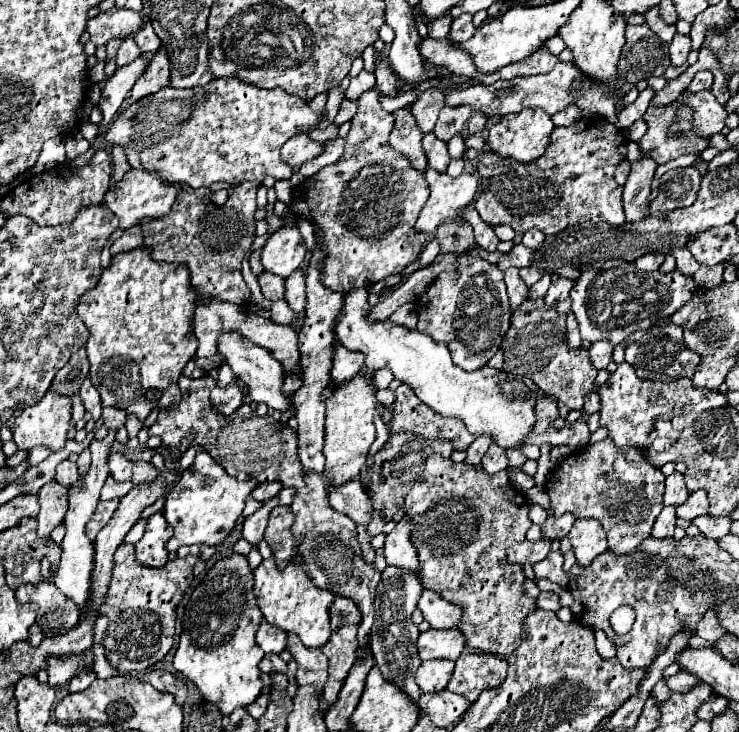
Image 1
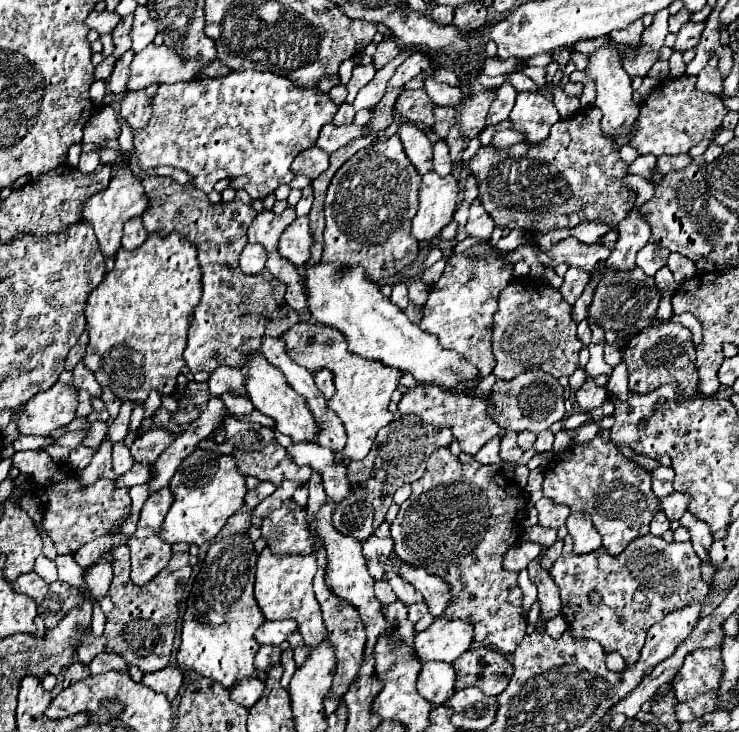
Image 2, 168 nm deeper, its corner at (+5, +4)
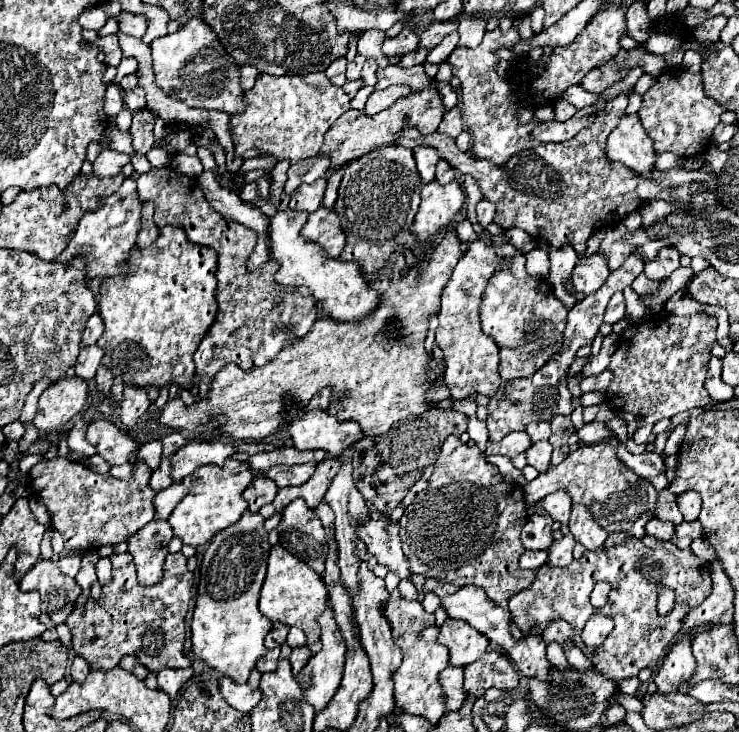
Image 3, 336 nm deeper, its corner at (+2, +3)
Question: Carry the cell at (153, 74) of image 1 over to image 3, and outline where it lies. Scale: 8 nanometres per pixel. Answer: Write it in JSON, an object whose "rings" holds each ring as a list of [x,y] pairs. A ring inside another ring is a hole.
{"rings":[[[142,110],[140,114],[134,114],[132,128],[130,128],[134,154],[144,156],[144,154],[148,154],[150,148],[154,146],[154,138],[152,138],[154,122],[156,122],[156,118],[154,118],[152,110]]]}

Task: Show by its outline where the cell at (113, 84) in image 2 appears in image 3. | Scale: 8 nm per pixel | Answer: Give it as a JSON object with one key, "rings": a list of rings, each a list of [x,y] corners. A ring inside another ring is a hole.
{"rings":[[[136,88],[134,92],[126,92],[124,102],[126,102],[130,112],[138,112],[138,110],[144,110],[148,106],[146,104],[146,92],[142,88]]]}

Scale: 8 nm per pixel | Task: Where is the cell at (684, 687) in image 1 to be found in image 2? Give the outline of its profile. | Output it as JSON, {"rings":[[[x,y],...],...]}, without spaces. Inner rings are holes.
{"rings":[[[721,647],[697,649],[685,657],[683,667],[671,681],[679,703],[697,699],[699,695],[717,689],[721,677]]]}

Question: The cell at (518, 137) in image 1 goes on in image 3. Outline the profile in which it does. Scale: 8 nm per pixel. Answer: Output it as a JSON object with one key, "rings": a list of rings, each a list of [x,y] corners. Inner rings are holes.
{"rings":[[[566,100],[564,102],[558,102],[556,106],[554,106],[554,112],[556,112],[556,120],[558,122],[566,122],[566,120],[570,120],[574,114],[576,114],[576,106],[572,106],[572,104],[568,104]]]}

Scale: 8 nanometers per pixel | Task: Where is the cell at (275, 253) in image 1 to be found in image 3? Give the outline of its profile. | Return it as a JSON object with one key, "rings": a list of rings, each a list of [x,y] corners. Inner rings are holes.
{"rings":[[[320,206],[316,212],[310,214],[302,232],[306,234],[308,240],[318,242],[328,252],[328,256],[340,258],[346,244],[346,236],[342,232],[336,208]]]}

